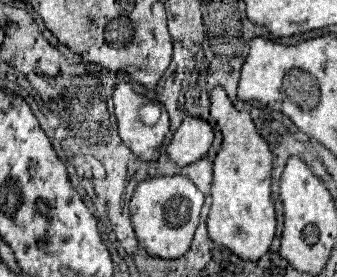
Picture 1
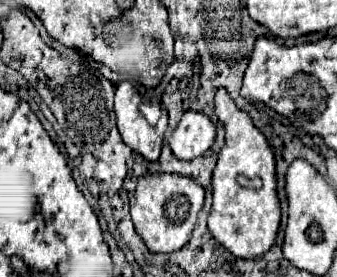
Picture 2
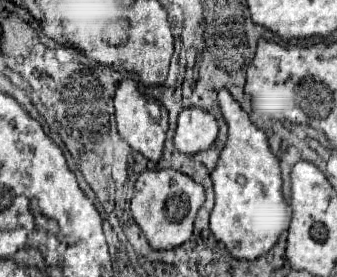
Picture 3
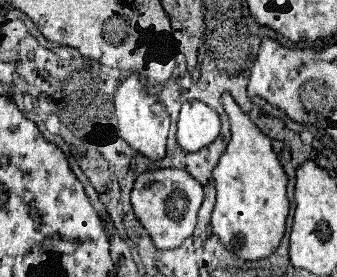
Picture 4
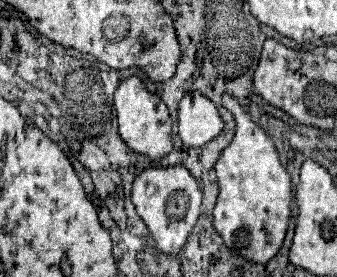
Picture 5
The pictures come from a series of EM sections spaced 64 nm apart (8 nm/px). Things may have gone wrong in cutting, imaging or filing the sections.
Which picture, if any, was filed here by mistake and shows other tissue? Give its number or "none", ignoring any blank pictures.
none

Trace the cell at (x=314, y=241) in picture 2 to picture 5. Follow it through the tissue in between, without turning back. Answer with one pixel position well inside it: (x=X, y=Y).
(x=325, y=234)

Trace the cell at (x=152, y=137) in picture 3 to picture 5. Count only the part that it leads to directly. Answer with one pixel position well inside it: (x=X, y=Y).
(x=145, y=123)

